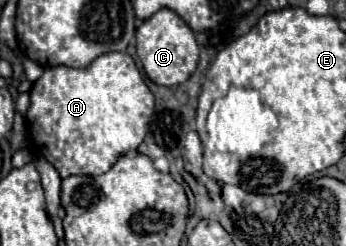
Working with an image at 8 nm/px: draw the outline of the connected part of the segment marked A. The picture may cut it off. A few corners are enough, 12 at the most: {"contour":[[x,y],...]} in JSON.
{"contour":[[133,57],[47,67],[27,127],[61,175],[101,175],[149,129]]}

